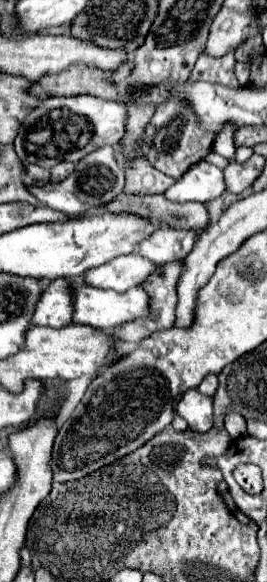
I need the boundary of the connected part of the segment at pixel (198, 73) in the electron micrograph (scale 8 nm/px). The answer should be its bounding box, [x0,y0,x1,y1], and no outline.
[190,52,238,86]

